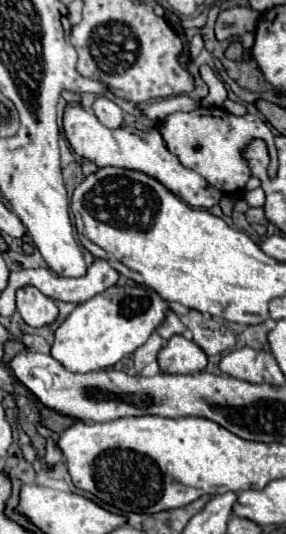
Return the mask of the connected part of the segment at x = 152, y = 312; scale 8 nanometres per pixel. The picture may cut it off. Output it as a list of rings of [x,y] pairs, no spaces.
[[[143,285],[109,287],[93,299],[75,307],[67,321],[55,331],[51,355],[73,373],[89,373],[113,367],[125,355],[135,353],[149,335],[165,321],[169,305],[159,293]]]

